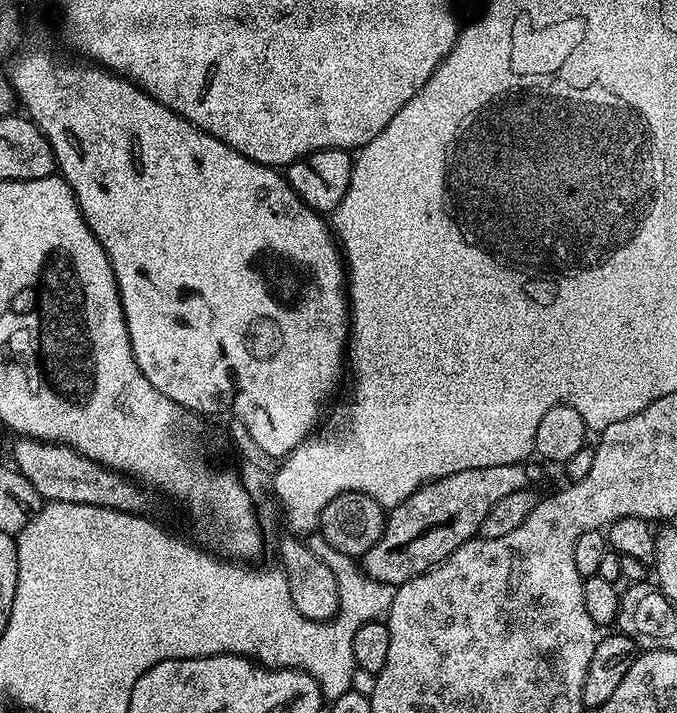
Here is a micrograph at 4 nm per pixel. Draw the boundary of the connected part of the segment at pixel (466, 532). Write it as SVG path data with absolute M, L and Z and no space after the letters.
M527 463L507 464L506 466L482 466L478 470L462 470L458 474L449 476L437 476L424 484L410 498L406 498L398 507L387 513L382 538L370 546L370 550L362 557L364 572L372 580L380 584L392 584L399 586L410 578L420 576L423 572L429 572L436 564L441 564L458 546L462 546L467 540L473 539L480 531L480 524L506 498L506 494L523 492L529 487L532 476L528 473Z

